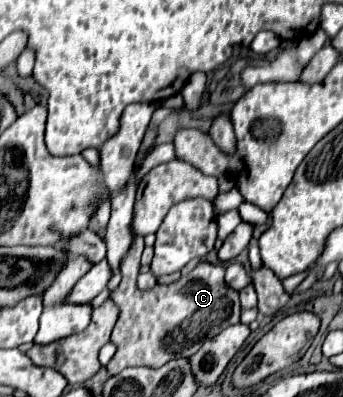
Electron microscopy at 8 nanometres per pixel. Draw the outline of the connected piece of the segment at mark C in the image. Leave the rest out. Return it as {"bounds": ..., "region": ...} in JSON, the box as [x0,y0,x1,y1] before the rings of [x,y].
{"bounds":[107,236,241,376],"region":[[[135,236],[131,250],[121,264],[123,280],[111,292],[111,300],[119,308],[119,318],[111,334],[111,342],[117,346],[117,352],[107,364],[107,372],[111,376],[127,366],[161,366],[177,356],[189,356],[189,352],[197,352],[203,342],[213,338],[217,332],[225,330],[227,326],[239,324],[241,318],[239,292],[225,284],[225,264],[199,262],[193,272],[181,276],[169,286],[159,284],[151,290],[139,290],[137,276],[141,268],[141,252],[143,238]]]}

